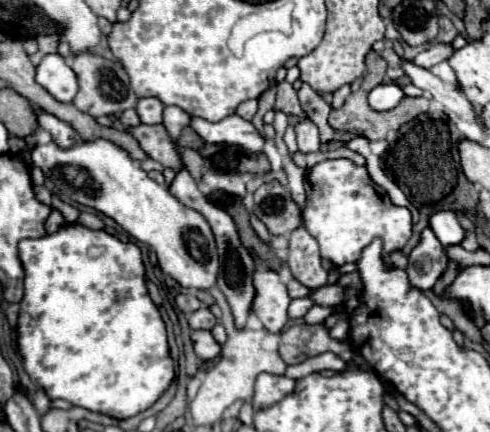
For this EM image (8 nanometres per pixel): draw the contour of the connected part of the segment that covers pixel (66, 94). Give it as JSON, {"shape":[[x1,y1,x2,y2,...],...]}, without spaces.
{"shape":[[59,53,43,57,37,65,35,81,61,103,71,103,77,93,77,77]]}

